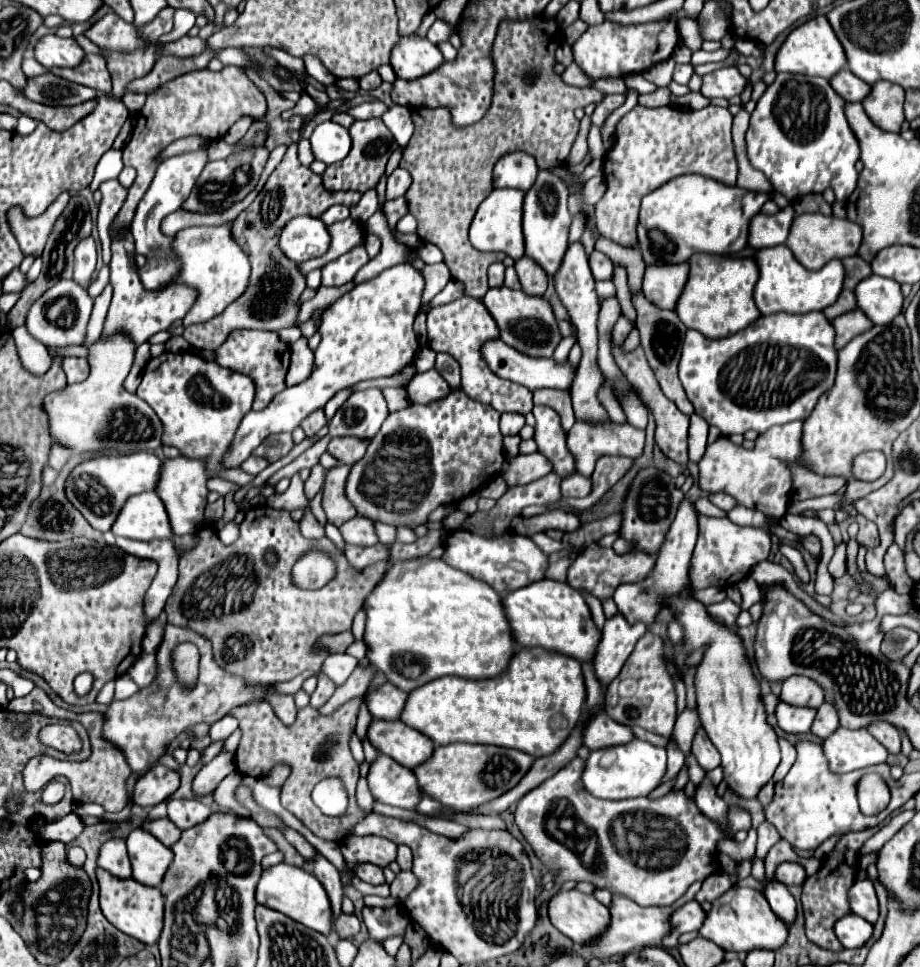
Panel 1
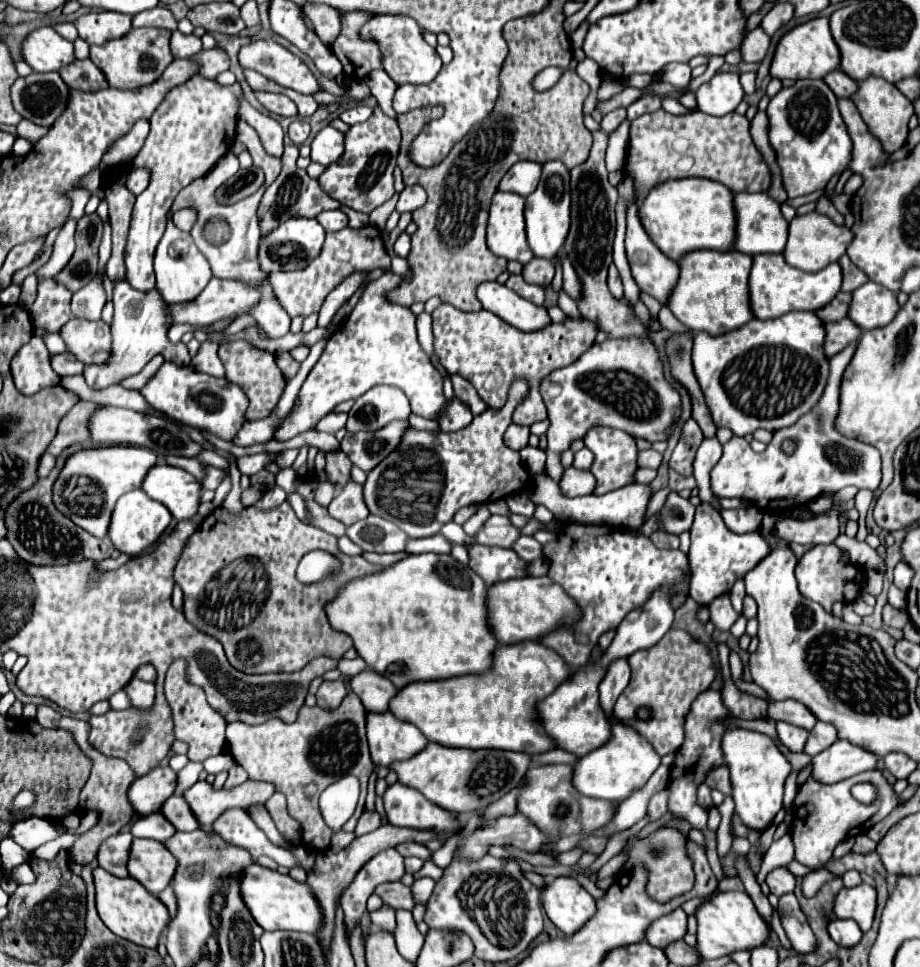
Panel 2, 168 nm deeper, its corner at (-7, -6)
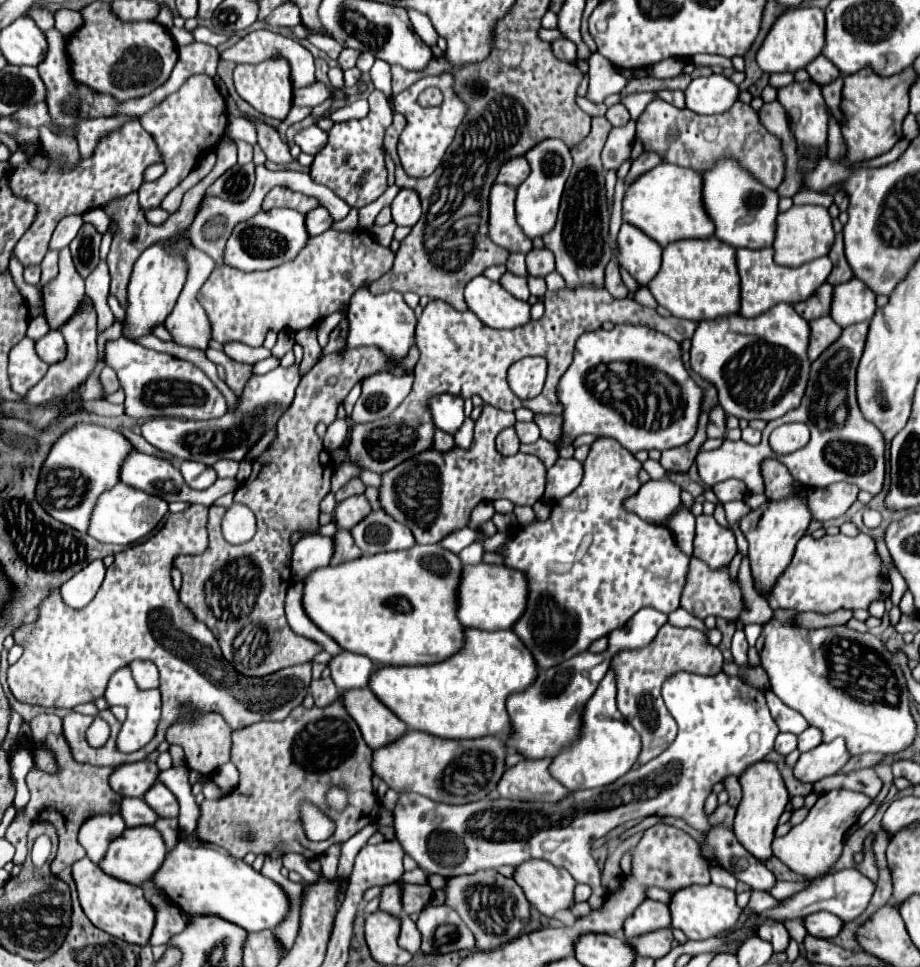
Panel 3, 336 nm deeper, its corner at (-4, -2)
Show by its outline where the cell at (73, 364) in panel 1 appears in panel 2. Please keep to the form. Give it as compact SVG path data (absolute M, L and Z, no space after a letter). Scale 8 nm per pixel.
M64 351L64 353L58 353L58 355L50 355L50 365L60 377L76 375L76 373L84 371L84 365L70 351Z

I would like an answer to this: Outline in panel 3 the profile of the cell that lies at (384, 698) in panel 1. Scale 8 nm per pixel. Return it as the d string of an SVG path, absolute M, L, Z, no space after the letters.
M343 651L341 655L333 657L329 669L331 669L331 679L335 681L339 691L349 691L367 687L369 679L379 669L379 665L375 665L365 655Z

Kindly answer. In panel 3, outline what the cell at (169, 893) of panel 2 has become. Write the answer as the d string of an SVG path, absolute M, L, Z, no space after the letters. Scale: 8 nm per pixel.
M151 891L149 901L157 911L155 929L153 929L153 935L151 935L149 943L151 945L163 945L163 943L167 943L167 939L171 935L183 931L183 927L187 923L187 917L183 915L183 911L179 911L179 907L171 905L171 901L165 899L161 891Z

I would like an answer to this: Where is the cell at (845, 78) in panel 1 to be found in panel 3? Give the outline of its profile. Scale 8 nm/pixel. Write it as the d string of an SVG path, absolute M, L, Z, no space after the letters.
M823 55L813 59L805 69L811 75L811 79L817 81L819 85L827 85L827 83L835 81L837 77L841 77L841 71L827 57L823 57Z

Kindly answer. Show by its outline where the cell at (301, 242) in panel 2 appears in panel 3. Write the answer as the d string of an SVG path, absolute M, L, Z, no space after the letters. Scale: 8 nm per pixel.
M271 209L267 213L261 211L249 221L239 223L231 233L225 249L225 265L241 271L265 271L279 267L299 255L299 251L307 245L307 237L303 213L291 209Z

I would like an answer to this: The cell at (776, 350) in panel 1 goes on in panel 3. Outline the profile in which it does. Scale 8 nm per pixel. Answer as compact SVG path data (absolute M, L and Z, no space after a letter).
M779 303L771 311L745 319L743 315L727 315L713 321L699 321L695 335L691 339L691 369L715 385L719 395L719 405L725 415L733 415L737 419L763 419L773 421L783 417L787 411L799 407L803 393L809 383L811 361L807 359L807 343L809 343L811 327L789 303Z

